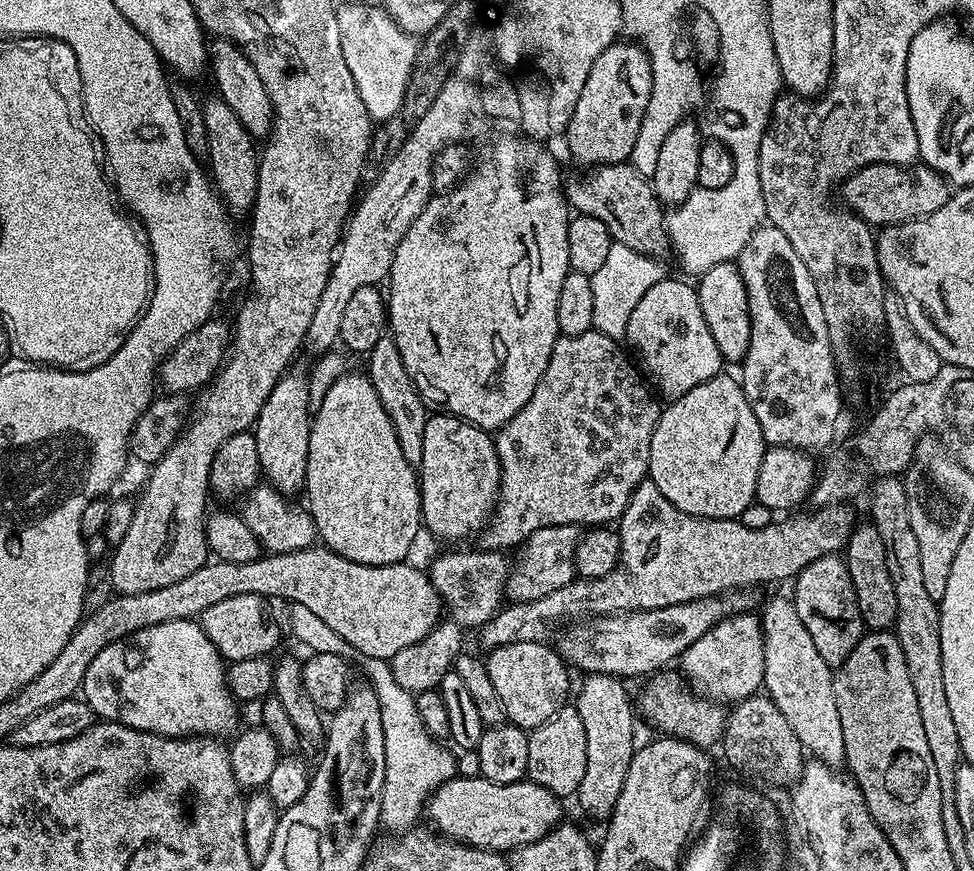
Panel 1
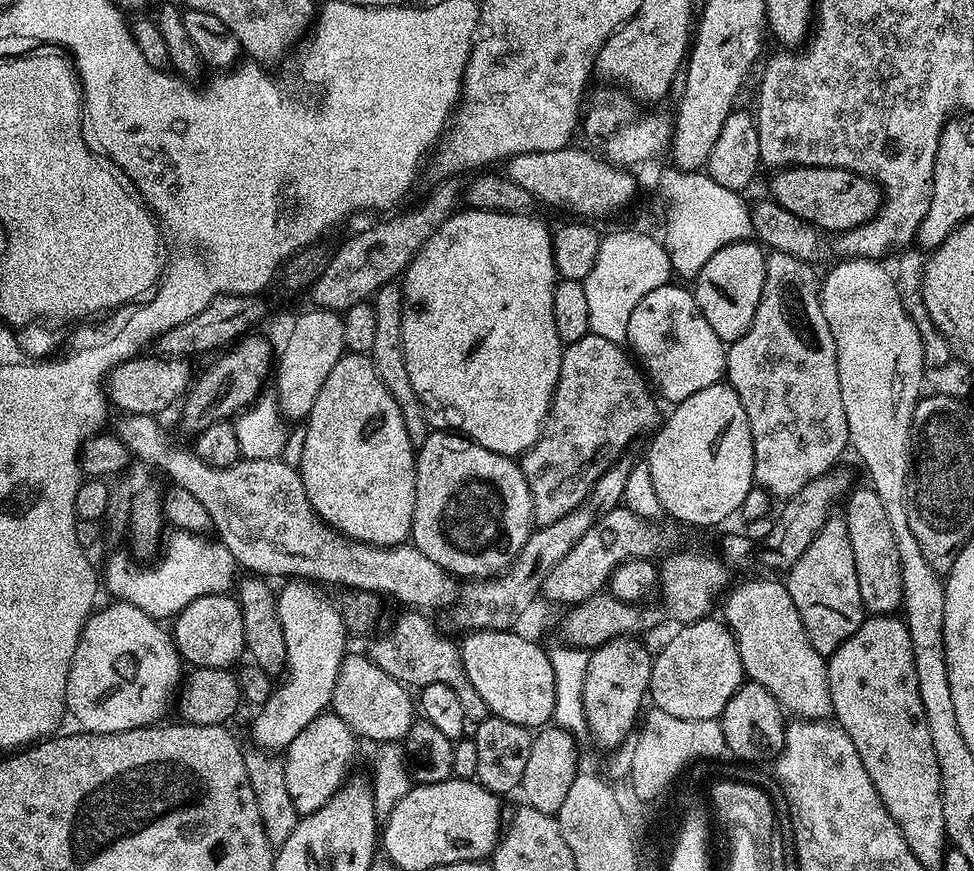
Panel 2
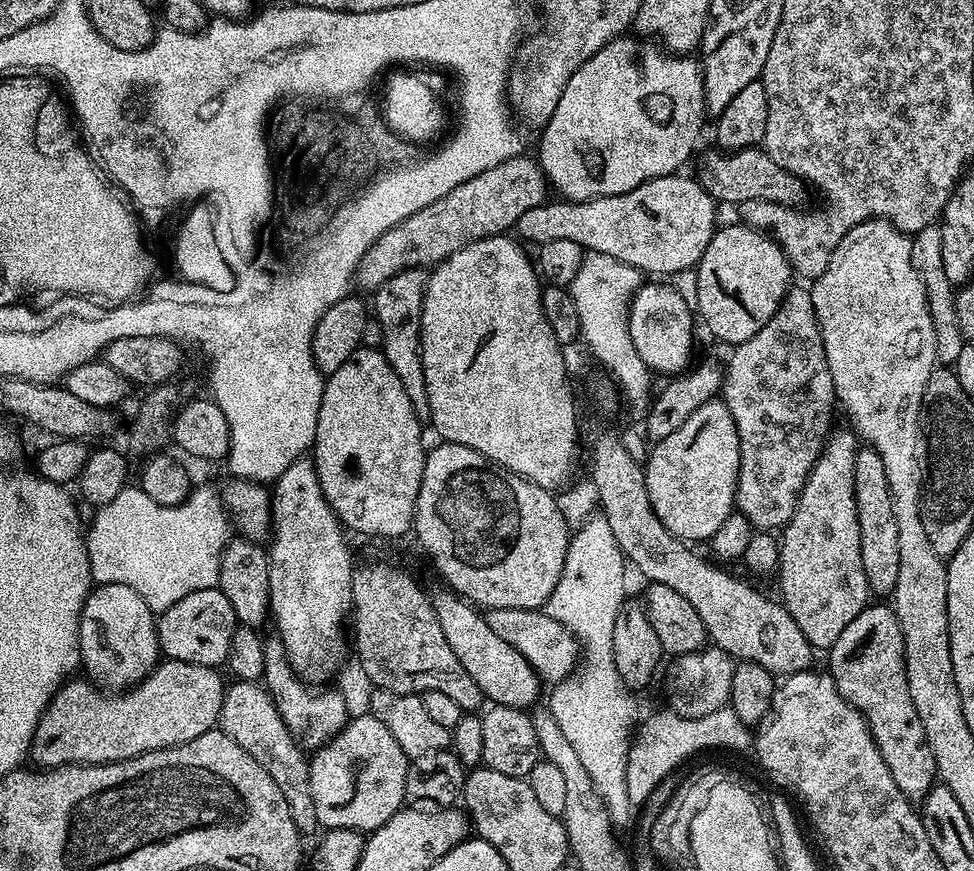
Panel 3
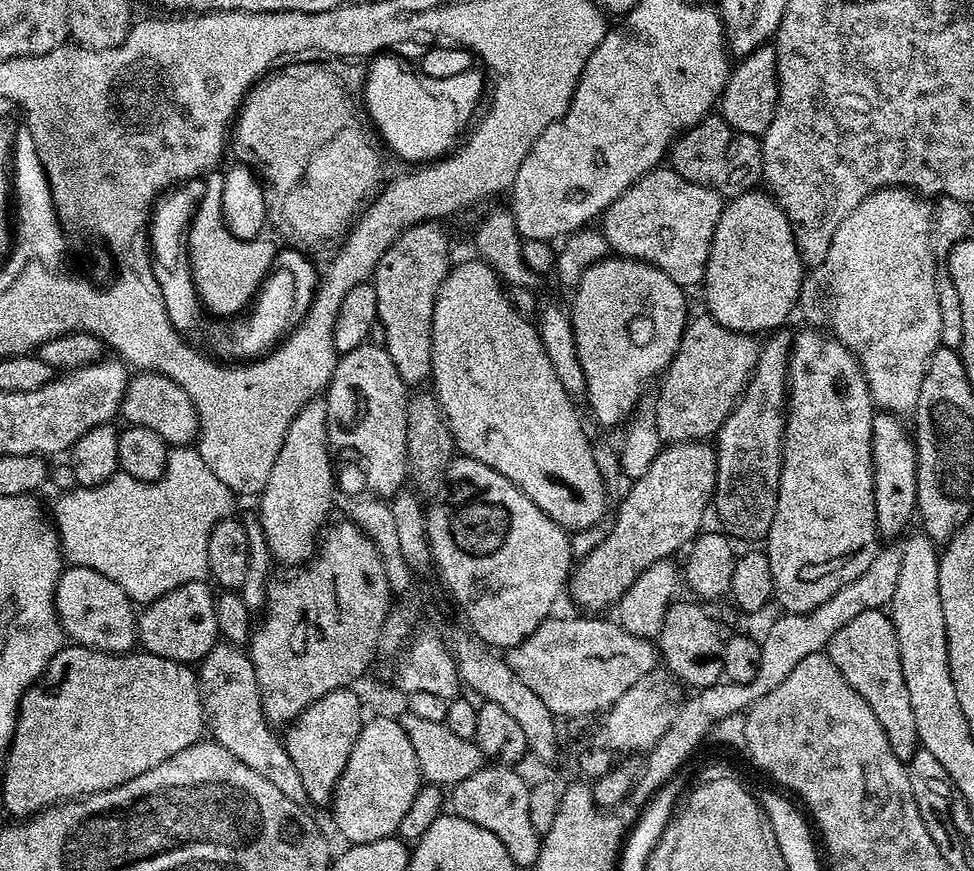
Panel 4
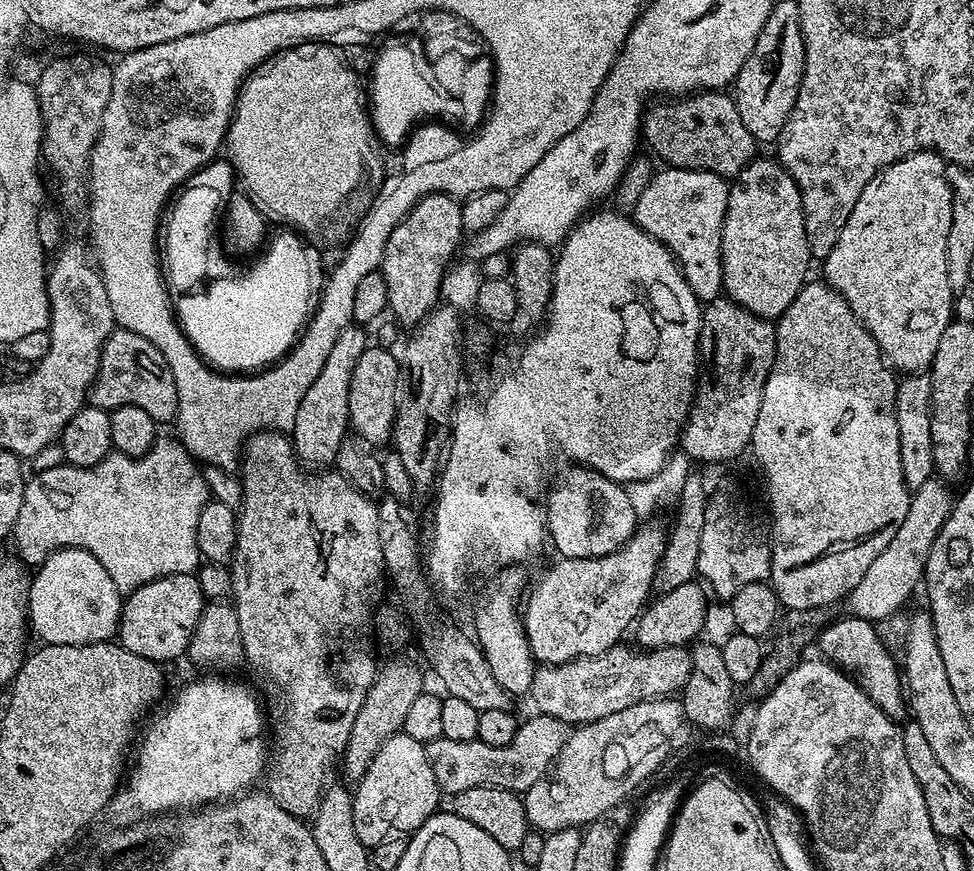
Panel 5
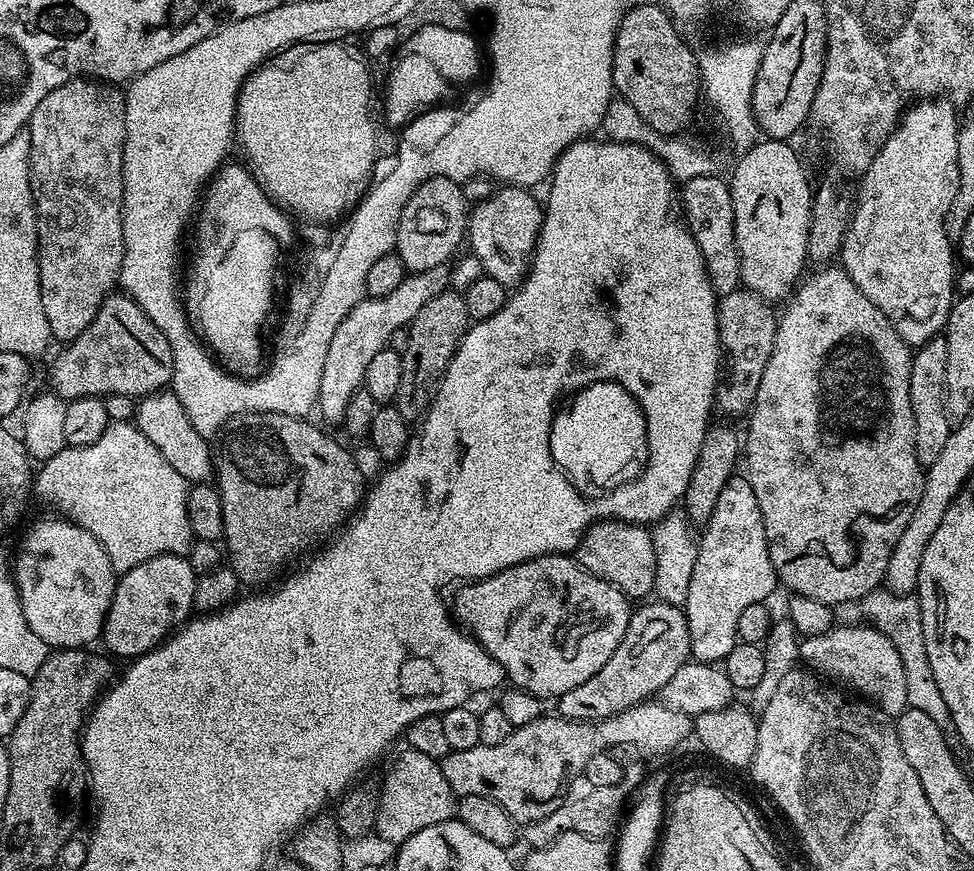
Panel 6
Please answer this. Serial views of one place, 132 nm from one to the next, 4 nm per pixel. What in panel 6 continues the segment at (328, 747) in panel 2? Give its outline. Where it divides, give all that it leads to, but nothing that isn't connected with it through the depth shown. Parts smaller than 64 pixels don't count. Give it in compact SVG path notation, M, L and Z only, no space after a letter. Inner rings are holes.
M405 747L404 753L392 764L392 769L384 776L384 785L380 788L380 801L376 804L376 832L381 841L401 845L411 836L419 836L421 832L444 826L448 819L453 819L458 808L458 800L452 791L450 782L446 782L446 774L442 774L440 761L422 754L418 750Z

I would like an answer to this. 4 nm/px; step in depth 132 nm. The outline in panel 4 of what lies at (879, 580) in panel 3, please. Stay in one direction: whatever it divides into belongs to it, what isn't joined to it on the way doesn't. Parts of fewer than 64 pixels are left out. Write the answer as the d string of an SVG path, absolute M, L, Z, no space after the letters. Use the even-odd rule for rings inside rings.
M877 411L872 418L872 477L876 529L888 542L895 541L892 540L895 536L903 537L909 531L908 523L917 515L916 442L909 425L907 428L904 423L901 417L892 412Z

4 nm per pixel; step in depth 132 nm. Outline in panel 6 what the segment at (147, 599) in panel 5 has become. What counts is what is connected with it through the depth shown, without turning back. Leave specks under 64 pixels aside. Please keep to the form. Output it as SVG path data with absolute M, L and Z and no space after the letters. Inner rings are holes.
M155 556L123 573L117 579L108 617L104 619L102 644L109 648L107 651L113 657L135 658L160 647L193 615L197 579L184 556Z

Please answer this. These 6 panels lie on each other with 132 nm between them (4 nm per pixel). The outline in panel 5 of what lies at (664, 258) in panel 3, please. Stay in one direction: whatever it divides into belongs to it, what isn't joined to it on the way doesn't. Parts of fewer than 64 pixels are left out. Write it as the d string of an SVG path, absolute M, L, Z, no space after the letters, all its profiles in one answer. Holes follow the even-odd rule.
M671 166L653 175L634 209L636 225L662 242L676 257L686 282L702 302L721 299L724 292L722 230L730 184L713 172Z

